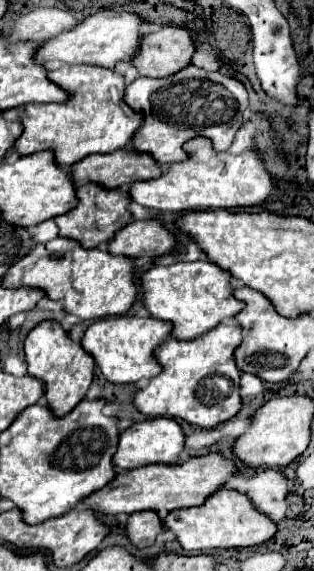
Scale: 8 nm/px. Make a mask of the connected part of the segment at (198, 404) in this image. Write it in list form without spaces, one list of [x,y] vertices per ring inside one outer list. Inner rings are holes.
[[[225,321],[207,331],[199,339],[179,341],[169,339],[157,349],[157,361],[163,365],[163,373],[153,377],[143,389],[135,393],[135,405],[141,413],[149,417],[173,417],[183,419],[191,425],[199,427],[215,427],[231,417],[235,417],[241,407],[239,395],[239,381],[241,371],[235,363],[235,349],[241,345],[243,329],[237,321]],[[215,375],[221,375],[231,381],[227,391],[215,391]]]

